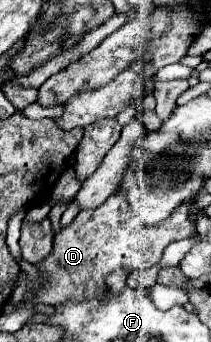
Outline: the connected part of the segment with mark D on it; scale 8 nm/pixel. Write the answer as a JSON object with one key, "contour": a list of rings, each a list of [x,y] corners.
{"contour":[[[119,189],[103,205],[95,209],[83,209],[69,227],[55,235],[51,255],[39,265],[41,271],[51,277],[51,283],[45,285],[35,297],[31,297],[27,281],[25,299],[35,299],[37,303],[45,305],[89,301],[107,289],[107,275],[115,271],[131,275],[135,269],[155,267],[159,265],[161,255],[169,243],[187,239],[195,233],[195,223],[191,221],[191,207],[195,201],[193,197],[179,205],[173,217],[163,221],[159,227],[147,227],[145,221],[137,221],[123,193],[125,191]]]}

